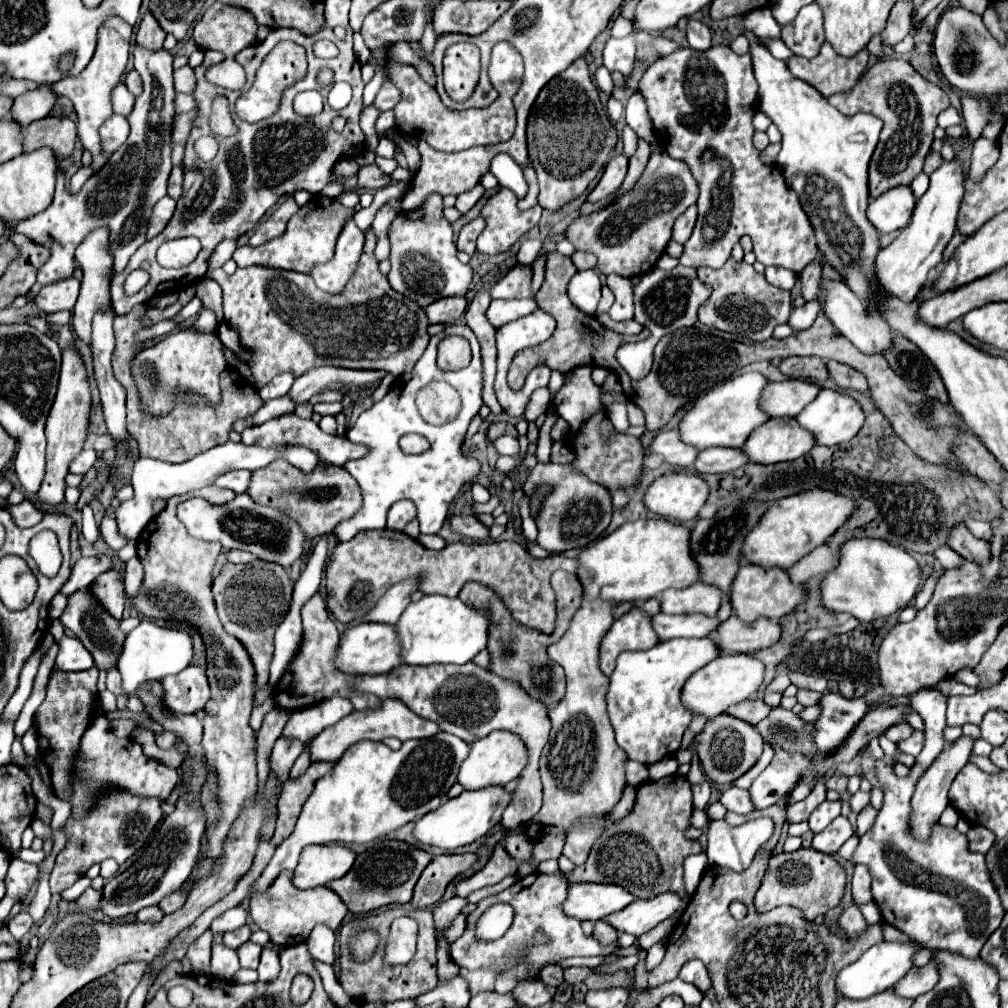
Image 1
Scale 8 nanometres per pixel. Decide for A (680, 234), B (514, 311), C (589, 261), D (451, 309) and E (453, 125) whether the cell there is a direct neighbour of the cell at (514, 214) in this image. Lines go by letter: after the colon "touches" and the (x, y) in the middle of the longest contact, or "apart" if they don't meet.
A: apart
B: apart
C: apart
D: apart
E: apart

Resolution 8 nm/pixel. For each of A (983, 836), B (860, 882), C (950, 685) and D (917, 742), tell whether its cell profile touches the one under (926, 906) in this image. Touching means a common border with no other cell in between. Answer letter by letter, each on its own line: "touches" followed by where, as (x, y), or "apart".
A: touches (970, 847)
B: touches (870, 876)
C: touches (941, 691)
D: touches (923, 745)

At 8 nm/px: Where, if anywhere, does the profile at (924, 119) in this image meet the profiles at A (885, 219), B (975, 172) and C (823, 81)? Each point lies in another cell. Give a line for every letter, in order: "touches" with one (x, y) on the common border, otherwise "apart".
A: touches (890, 189)
B: apart
C: touches (852, 87)

